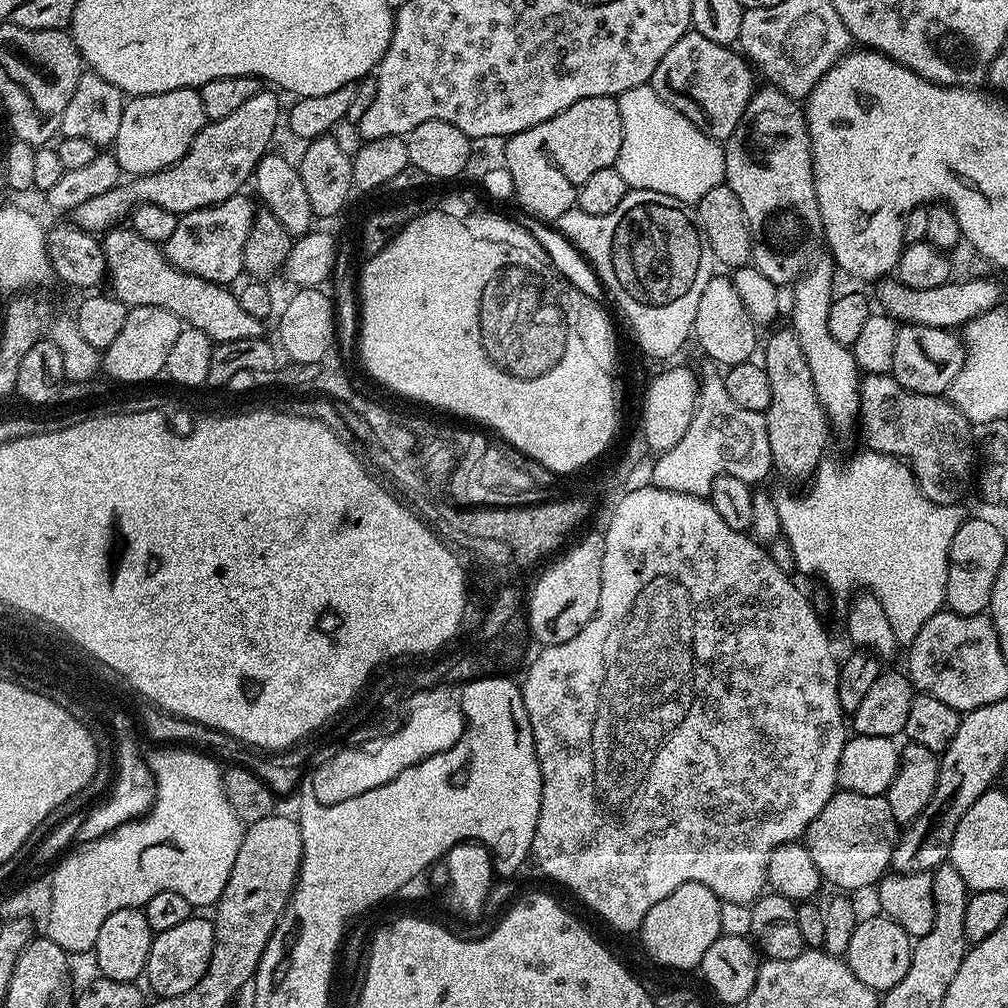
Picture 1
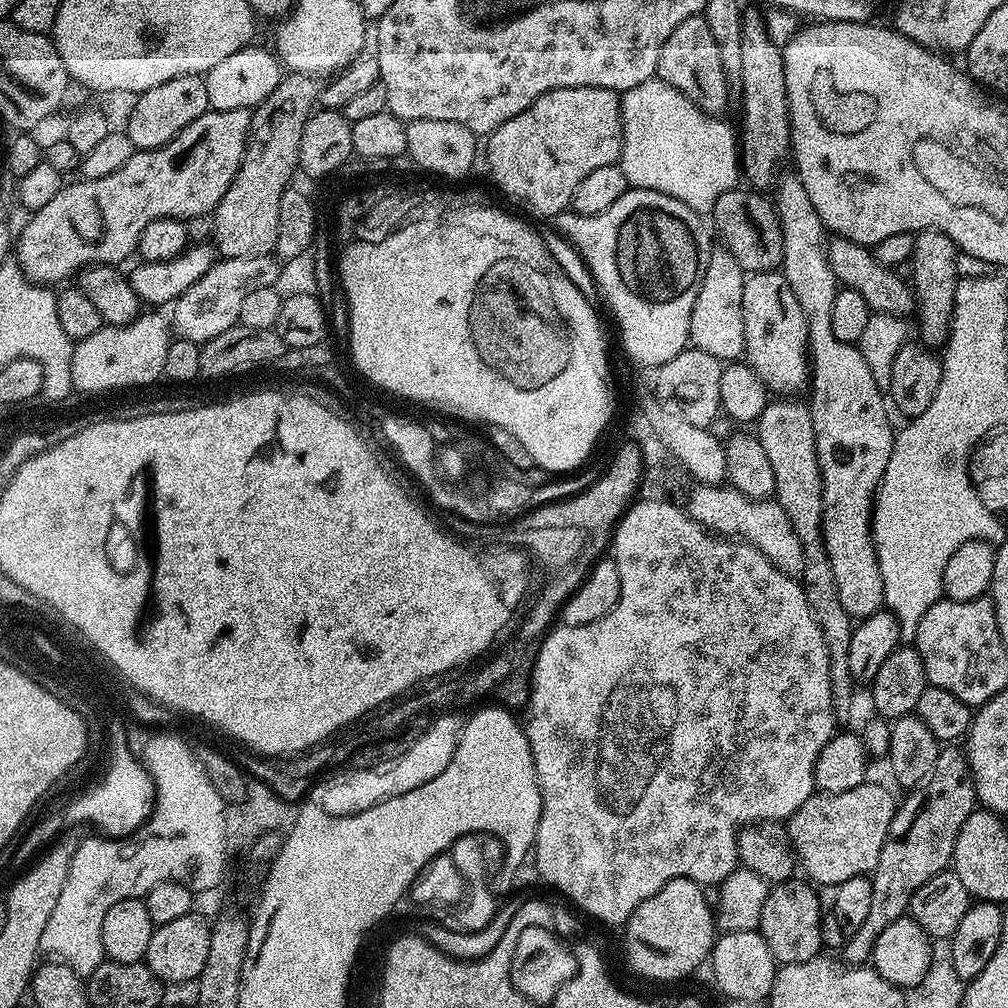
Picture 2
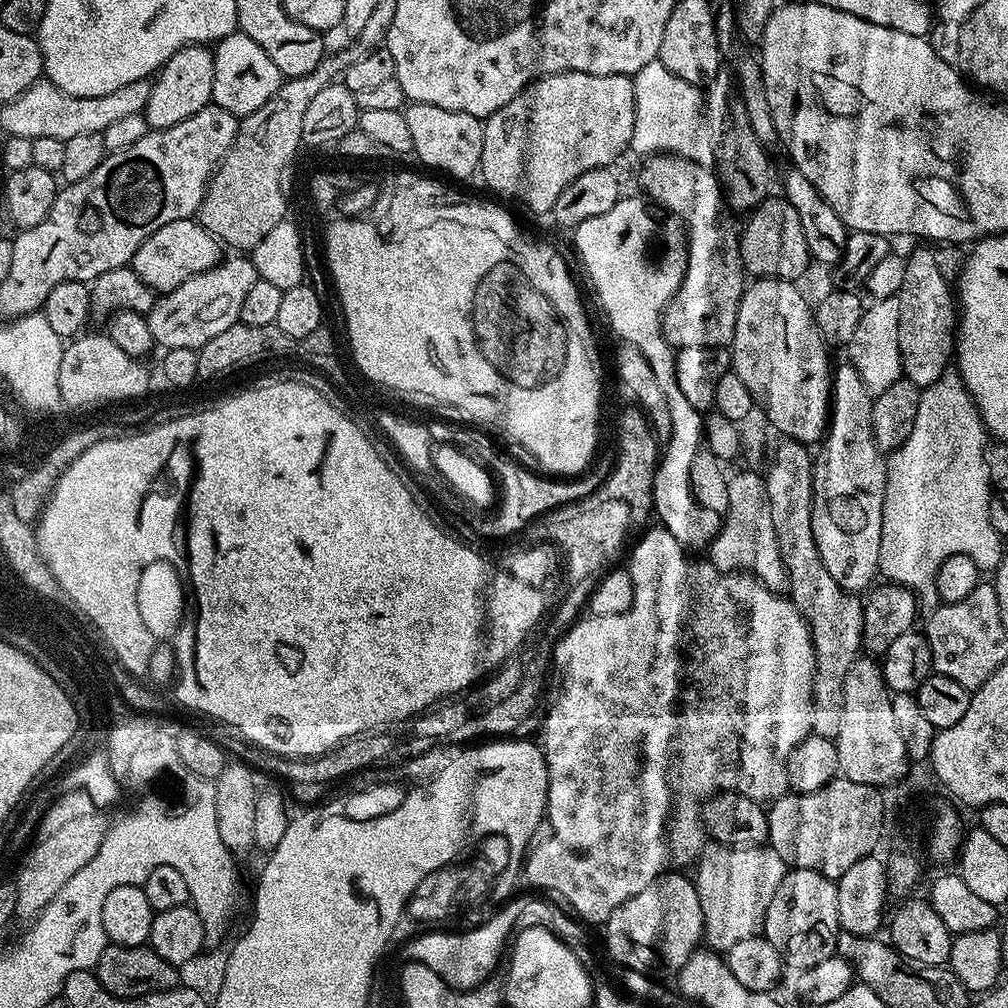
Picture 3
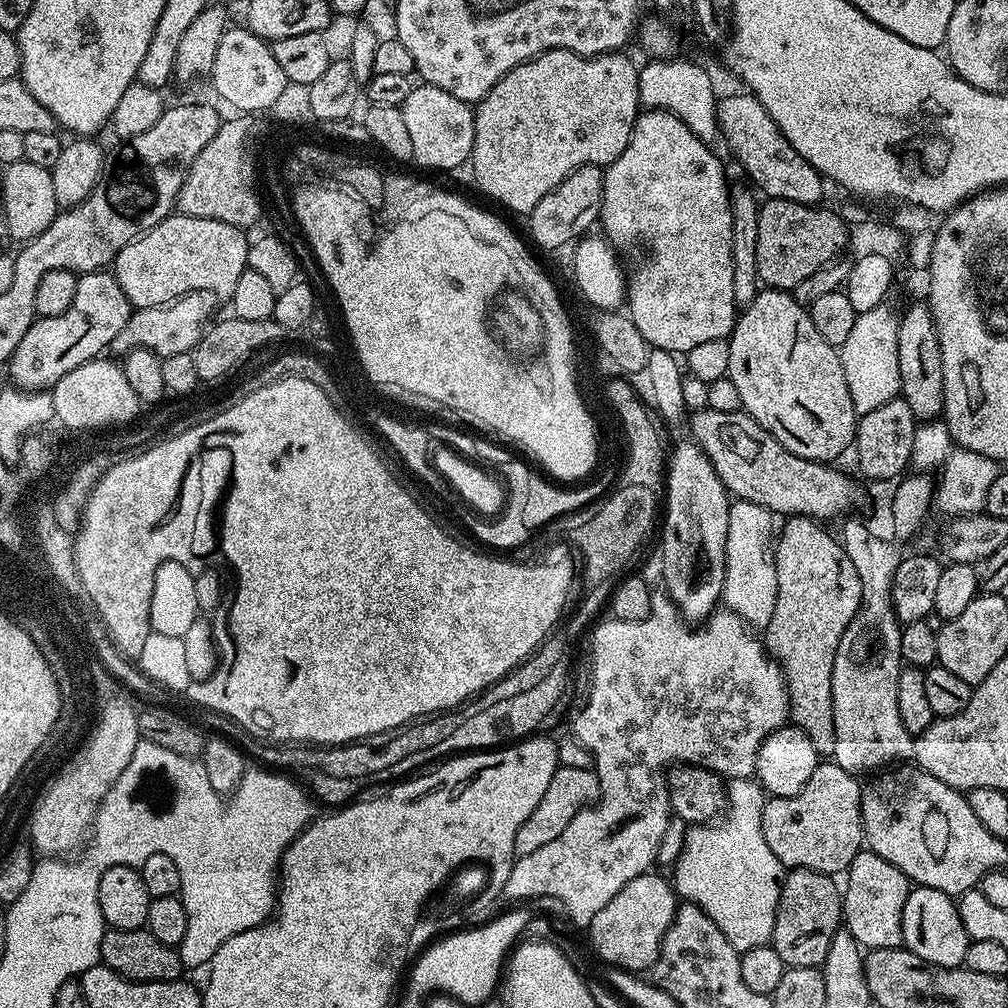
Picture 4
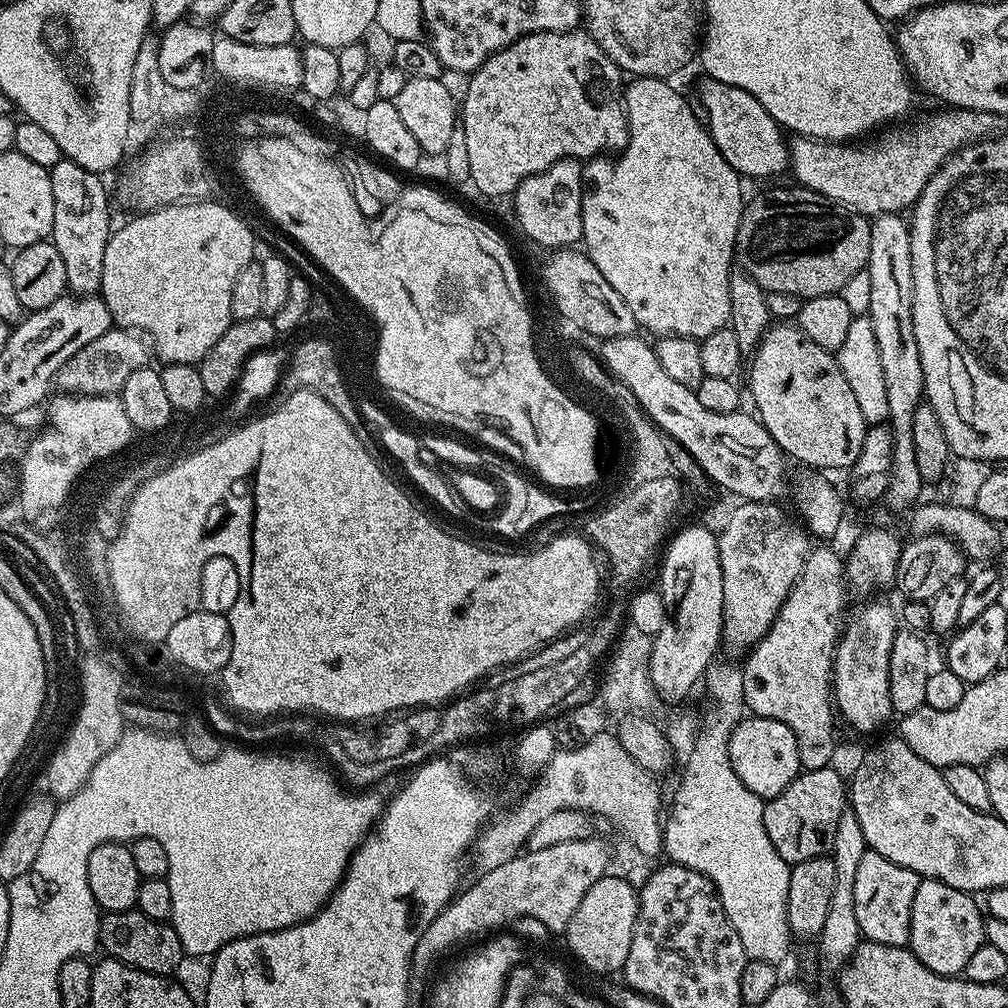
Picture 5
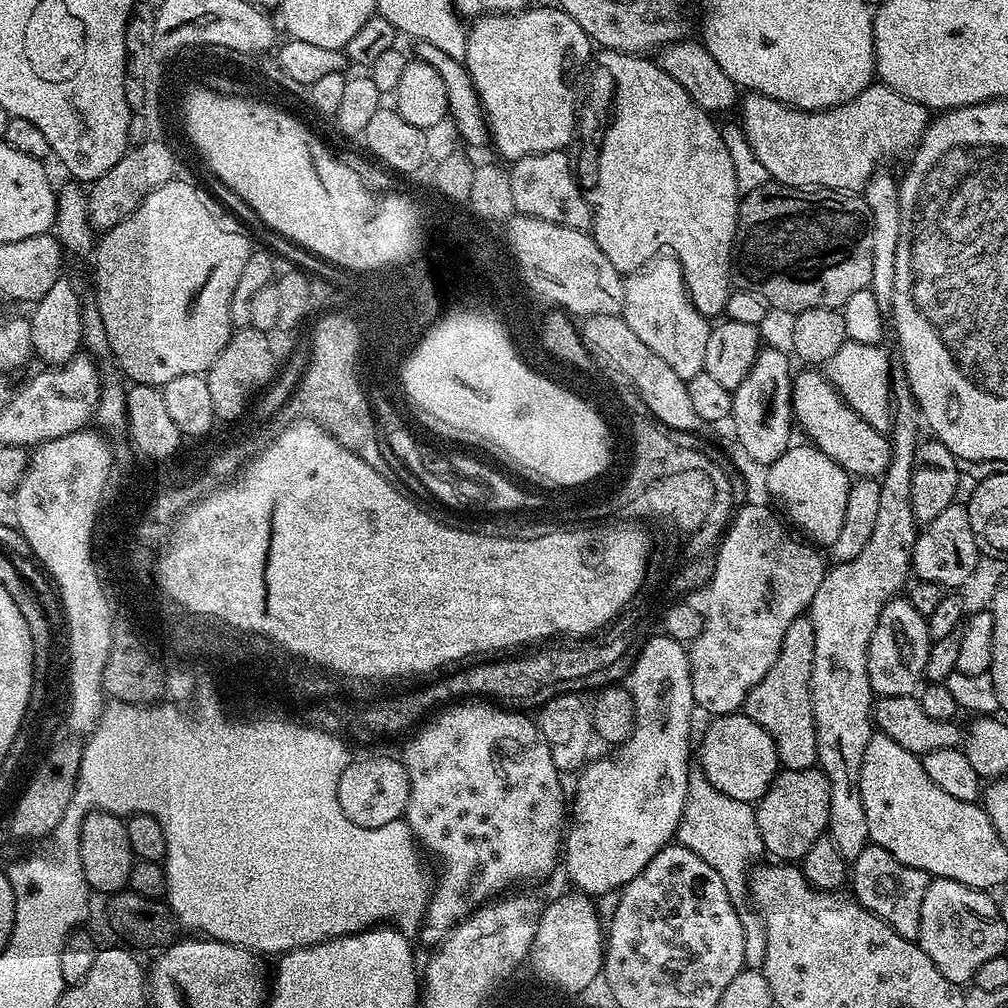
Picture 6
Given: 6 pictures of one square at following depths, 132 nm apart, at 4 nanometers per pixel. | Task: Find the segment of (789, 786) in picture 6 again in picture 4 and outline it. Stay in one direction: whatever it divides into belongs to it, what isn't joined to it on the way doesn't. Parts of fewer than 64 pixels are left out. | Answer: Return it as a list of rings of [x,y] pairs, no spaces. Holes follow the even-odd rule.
[[[821,762],[810,774],[810,782],[793,796],[774,796],[764,801],[762,810],[762,833],[766,843],[784,864],[785,869],[809,868],[815,872],[829,874],[847,873],[854,858],[865,847],[864,827],[860,813],[860,794],[862,784],[853,773],[843,769],[835,762]]]

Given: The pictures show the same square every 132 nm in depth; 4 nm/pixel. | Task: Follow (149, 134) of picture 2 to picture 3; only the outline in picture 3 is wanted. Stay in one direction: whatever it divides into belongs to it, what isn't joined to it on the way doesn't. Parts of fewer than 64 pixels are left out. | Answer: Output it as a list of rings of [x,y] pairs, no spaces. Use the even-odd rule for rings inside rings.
[[[190,44],[182,51],[174,53],[164,67],[156,73],[152,80],[150,102],[146,102],[143,110],[144,121],[149,129],[178,126],[178,122],[186,122],[198,110],[212,104],[214,90],[214,58],[213,49],[203,44]]]

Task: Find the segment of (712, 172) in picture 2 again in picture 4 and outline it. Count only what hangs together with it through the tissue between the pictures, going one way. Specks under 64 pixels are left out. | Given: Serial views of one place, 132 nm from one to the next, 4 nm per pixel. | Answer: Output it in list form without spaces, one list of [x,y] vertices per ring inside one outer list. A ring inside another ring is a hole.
[[[652,58],[648,65],[640,68],[638,78],[638,94],[641,105],[645,109],[660,108],[664,112],[674,114],[698,134],[698,138],[705,142],[717,139],[716,105],[718,95],[712,85],[712,76],[700,64],[691,64],[681,58]]]

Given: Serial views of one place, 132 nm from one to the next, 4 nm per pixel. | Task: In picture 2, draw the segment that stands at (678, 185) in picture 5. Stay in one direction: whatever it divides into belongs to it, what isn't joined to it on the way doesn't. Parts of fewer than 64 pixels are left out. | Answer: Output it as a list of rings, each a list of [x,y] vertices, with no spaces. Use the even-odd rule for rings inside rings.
[[[720,246],[713,251],[704,285],[700,288],[698,298],[690,314],[691,343],[706,350],[722,362],[736,362],[744,354],[744,327],[742,326],[742,290],[746,273],[734,262],[727,248]]]

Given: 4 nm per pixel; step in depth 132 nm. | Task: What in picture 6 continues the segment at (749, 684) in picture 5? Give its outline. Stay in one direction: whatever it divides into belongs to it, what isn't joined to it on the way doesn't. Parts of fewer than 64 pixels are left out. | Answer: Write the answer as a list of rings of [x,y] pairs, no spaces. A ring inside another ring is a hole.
[[[800,615],[790,622],[786,638],[782,638],[782,650],[774,658],[774,666],[766,670],[766,678],[750,690],[742,712],[749,716],[770,738],[776,747],[781,765],[787,770],[806,770],[817,767],[818,738],[814,726],[810,674],[814,670],[814,626],[807,615]]]

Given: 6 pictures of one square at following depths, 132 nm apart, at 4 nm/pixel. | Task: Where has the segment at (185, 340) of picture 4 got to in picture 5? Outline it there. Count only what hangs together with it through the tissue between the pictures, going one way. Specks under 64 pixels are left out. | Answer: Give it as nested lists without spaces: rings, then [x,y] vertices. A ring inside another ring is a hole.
[[[109,328],[102,338],[94,338],[90,346],[82,346],[66,366],[56,375],[55,383],[61,384],[63,391],[78,396],[115,396],[126,386],[126,378],[134,370],[145,367],[150,360],[150,348],[143,335],[127,328]]]

